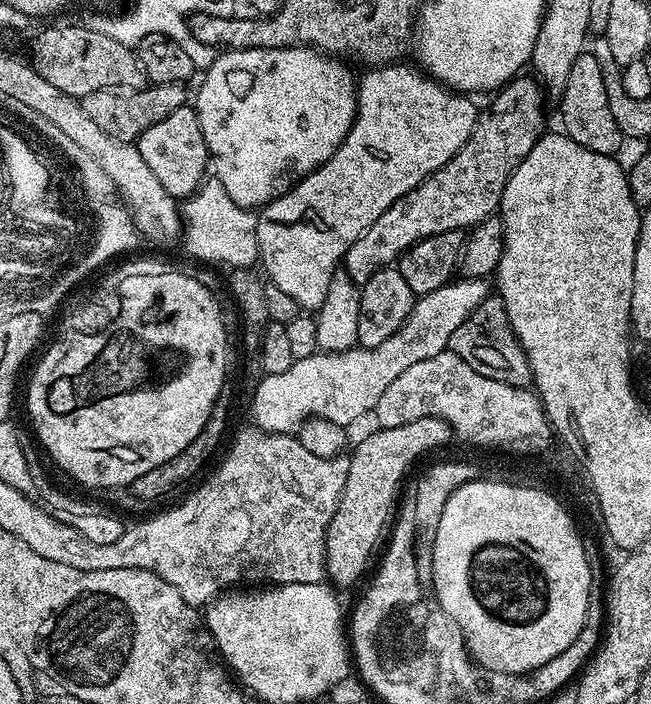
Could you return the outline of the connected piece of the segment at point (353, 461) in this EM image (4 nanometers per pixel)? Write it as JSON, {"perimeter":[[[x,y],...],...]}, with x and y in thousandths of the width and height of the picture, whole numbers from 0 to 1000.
{"perimeter":[[[642,594],[642,599],[624,599],[624,605],[579,607],[576,612],[538,642],[531,690],[501,753],[498,811],[512,831],[547,830],[567,817],[604,749],[608,709],[614,705],[621,675],[650,642],[697,625],[694,607],[679,594]]]}

